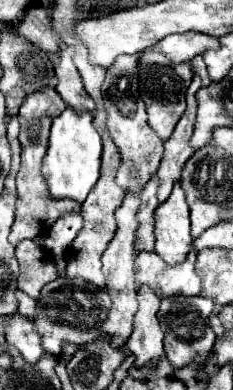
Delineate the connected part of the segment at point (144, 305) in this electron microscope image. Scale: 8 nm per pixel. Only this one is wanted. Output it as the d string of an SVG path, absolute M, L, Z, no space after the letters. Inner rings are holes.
M148 288L138 290L138 312L134 314L134 332L126 348L136 356L136 366L154 364L164 358L164 334L160 330L156 312L160 308L160 298Z

